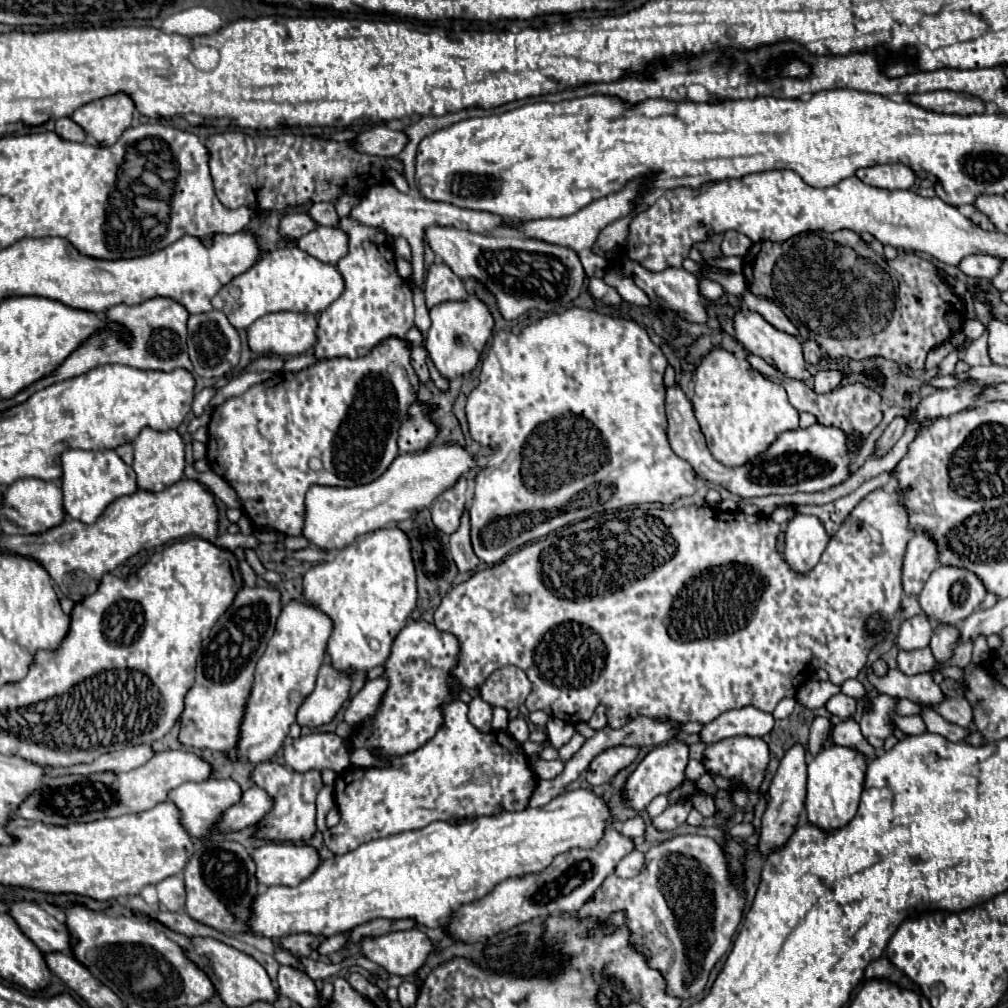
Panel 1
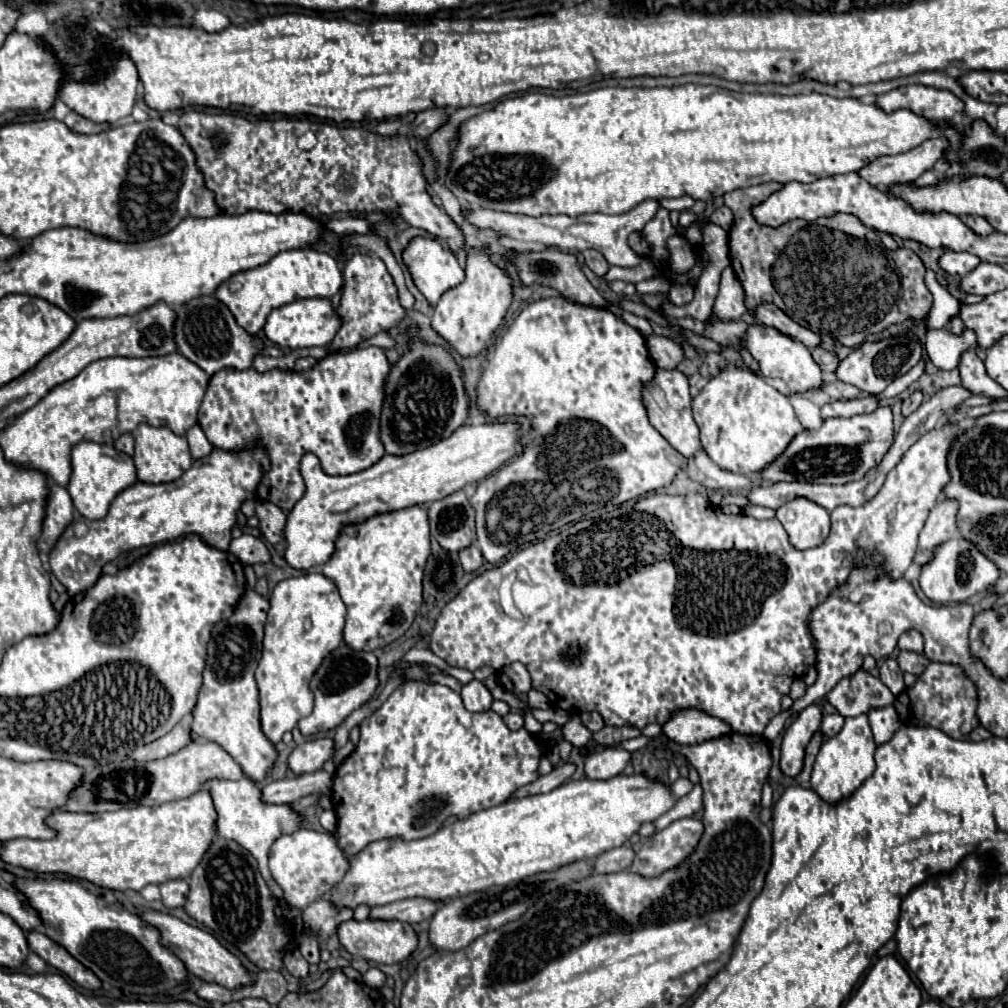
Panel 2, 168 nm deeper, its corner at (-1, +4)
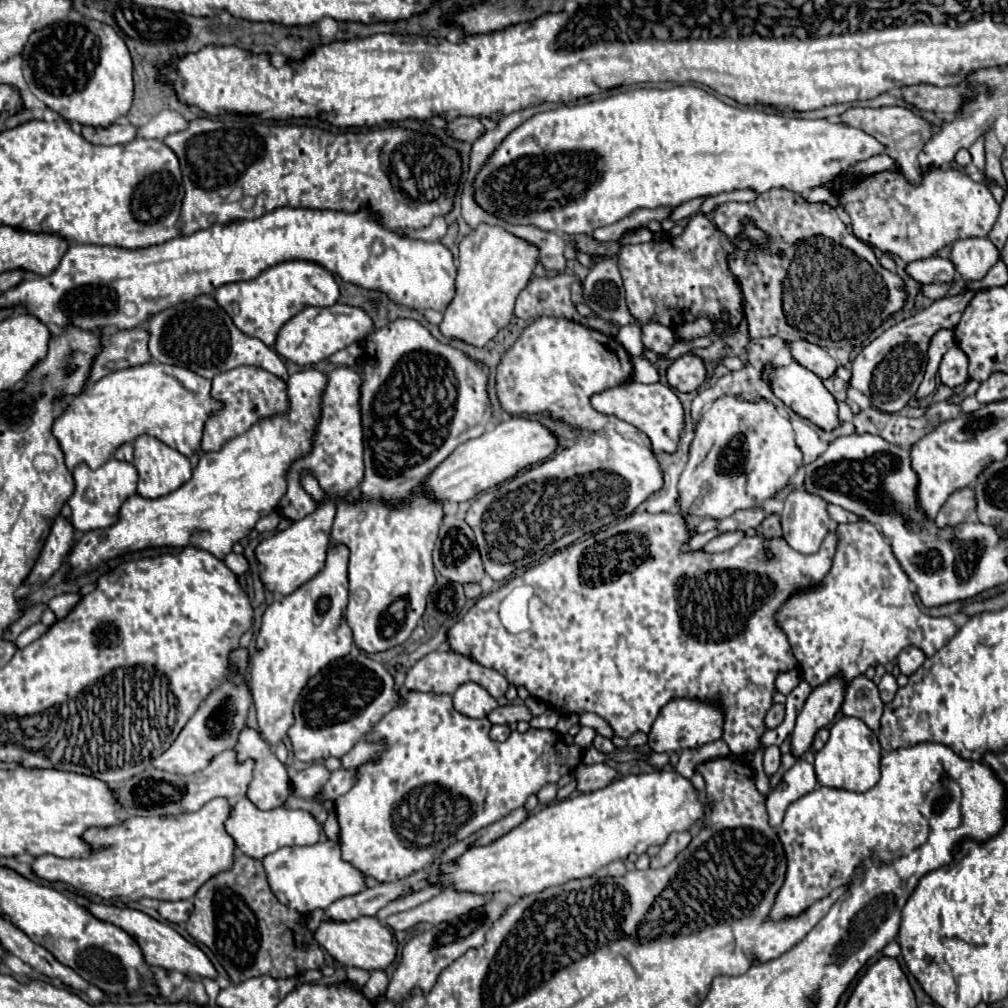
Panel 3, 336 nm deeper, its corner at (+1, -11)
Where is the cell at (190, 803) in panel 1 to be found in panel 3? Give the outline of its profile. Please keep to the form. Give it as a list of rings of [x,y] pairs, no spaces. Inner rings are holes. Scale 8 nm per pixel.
[[[241,798],[231,806],[231,814],[225,820],[225,830],[235,840],[235,846],[245,856],[255,860],[263,860],[265,856],[273,854],[283,846],[305,846],[305,844],[315,844],[319,840],[317,820],[309,812],[287,810],[287,808],[259,810],[249,798]]]

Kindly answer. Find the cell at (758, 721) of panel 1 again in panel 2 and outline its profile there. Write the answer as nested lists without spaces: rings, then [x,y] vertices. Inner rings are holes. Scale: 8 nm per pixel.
[[[677,709],[667,723],[663,723],[663,735],[673,739],[681,745],[695,745],[709,739],[717,739],[721,735],[731,733],[731,727],[711,717],[709,713],[703,713],[701,709]]]

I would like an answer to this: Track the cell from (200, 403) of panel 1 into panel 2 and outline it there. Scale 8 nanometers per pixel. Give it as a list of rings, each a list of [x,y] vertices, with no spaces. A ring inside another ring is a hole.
[[[293,249],[293,251],[277,253],[265,265],[233,275],[230,280],[217,287],[215,295],[219,301],[223,301],[229,307],[229,311],[245,331],[257,334],[263,329],[265,319],[273,309],[305,297],[329,299],[341,289],[341,285],[343,285],[343,273],[331,255],[315,249]]]

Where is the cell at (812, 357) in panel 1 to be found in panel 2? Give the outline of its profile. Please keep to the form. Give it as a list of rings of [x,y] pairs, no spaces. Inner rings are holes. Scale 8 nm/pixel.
[[[815,347],[815,349],[811,349],[811,355],[825,373],[835,373],[835,369],[839,365],[839,359],[837,359],[835,353],[829,353],[829,351],[821,349],[821,347]]]

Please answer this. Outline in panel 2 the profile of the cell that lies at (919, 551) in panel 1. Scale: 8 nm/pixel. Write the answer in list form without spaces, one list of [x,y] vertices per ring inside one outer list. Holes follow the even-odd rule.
[[[941,497],[937,501],[937,505],[929,513],[929,519],[919,535],[915,563],[925,565],[933,557],[933,551],[937,545],[941,545],[943,541],[947,541],[959,533],[957,531],[957,509],[959,509],[957,501],[951,501],[947,497]]]

